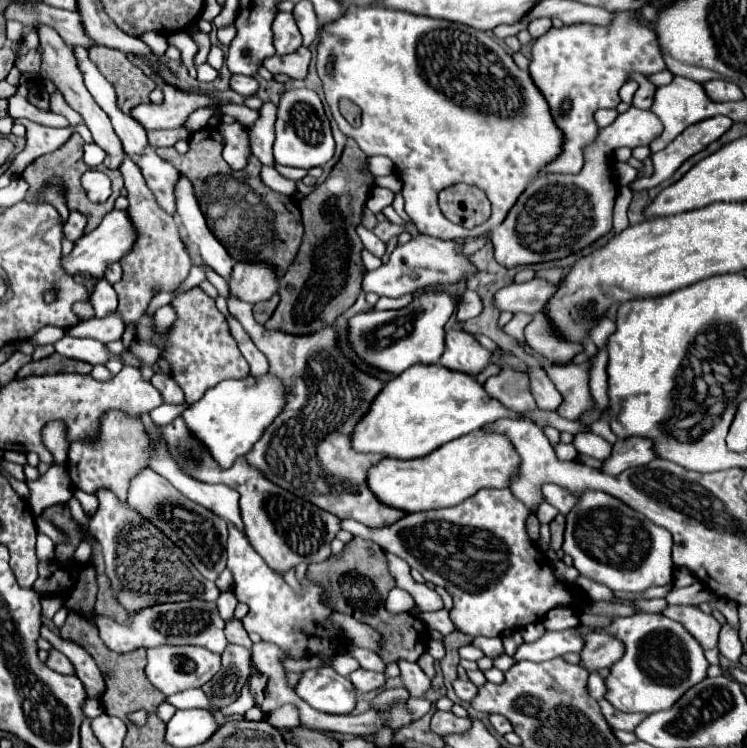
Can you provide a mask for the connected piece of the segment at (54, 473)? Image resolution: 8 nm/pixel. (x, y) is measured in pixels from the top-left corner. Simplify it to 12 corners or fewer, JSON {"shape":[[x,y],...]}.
{"shape":[[53,465],[27,481],[29,507],[39,515],[73,497],[69,471]]}

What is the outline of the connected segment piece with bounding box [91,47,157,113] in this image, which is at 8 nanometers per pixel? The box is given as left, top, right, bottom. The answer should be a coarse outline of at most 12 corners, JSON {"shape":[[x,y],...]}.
{"shape":[[93,47],[91,61],[123,111],[149,103],[157,87],[121,51]]}

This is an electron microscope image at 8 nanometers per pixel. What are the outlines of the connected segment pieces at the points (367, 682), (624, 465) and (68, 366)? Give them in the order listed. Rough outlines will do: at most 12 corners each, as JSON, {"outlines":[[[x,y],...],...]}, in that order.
{"outlines":[[[357,669],[349,679],[359,693],[377,691],[385,675]],[[645,437],[617,439],[603,473],[625,469],[657,459],[653,441]],[[59,353],[31,361],[17,379],[49,373],[91,373],[91,365]]]}

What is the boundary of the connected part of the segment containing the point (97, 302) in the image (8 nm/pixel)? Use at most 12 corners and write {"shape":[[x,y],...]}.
{"shape":[[101,279],[91,303],[95,317],[117,311],[115,289]]}

